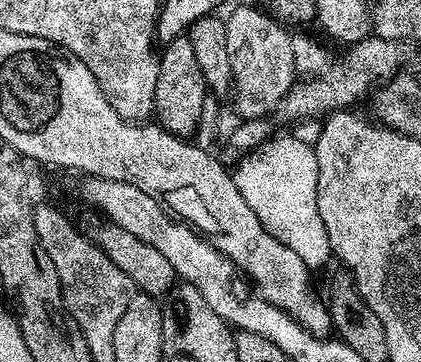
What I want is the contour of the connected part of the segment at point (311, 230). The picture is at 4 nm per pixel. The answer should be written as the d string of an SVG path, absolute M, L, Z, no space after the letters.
M273 135L243 154L244 162L234 169L242 199L254 211L266 231L274 235L309 267L324 265L332 257L330 239L318 215L318 161L311 144L296 137Z

